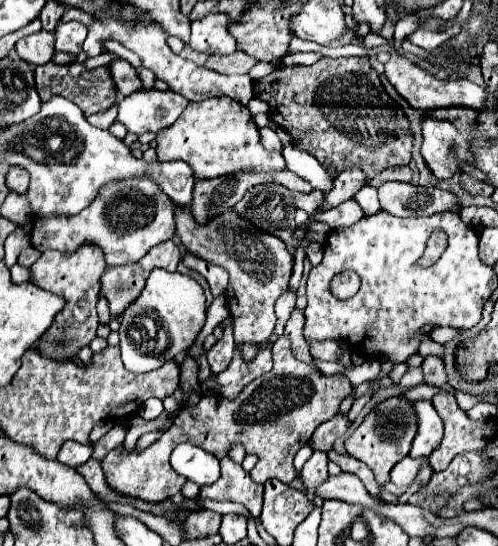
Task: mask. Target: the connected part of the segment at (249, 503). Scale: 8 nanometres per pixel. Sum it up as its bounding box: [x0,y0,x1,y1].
[200,455,262,517]

